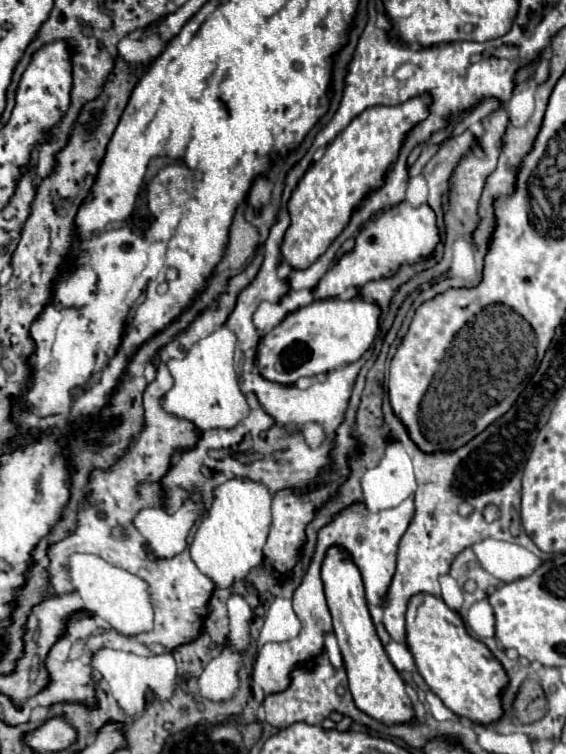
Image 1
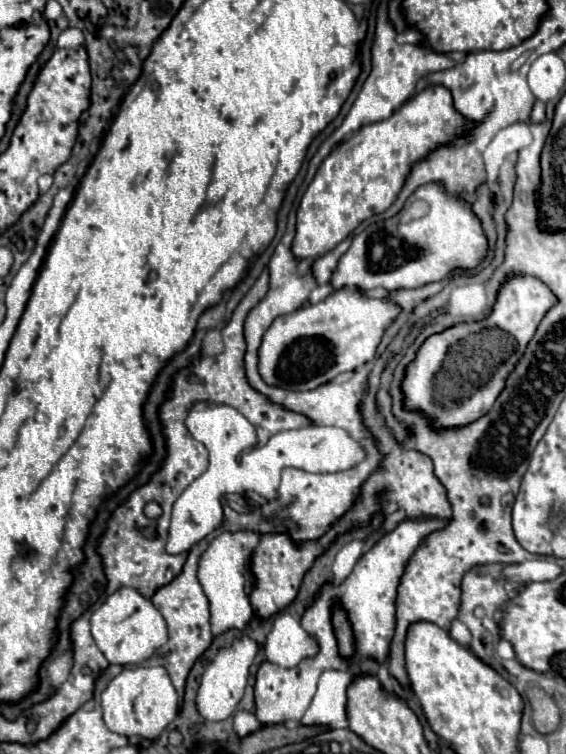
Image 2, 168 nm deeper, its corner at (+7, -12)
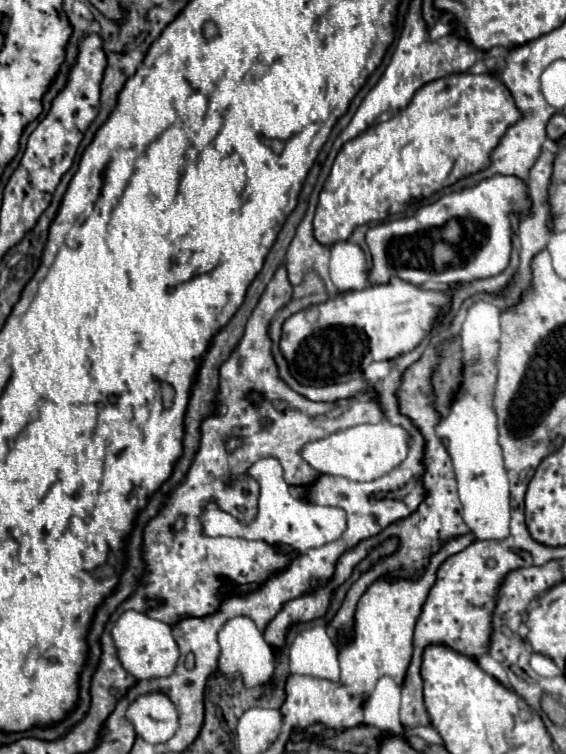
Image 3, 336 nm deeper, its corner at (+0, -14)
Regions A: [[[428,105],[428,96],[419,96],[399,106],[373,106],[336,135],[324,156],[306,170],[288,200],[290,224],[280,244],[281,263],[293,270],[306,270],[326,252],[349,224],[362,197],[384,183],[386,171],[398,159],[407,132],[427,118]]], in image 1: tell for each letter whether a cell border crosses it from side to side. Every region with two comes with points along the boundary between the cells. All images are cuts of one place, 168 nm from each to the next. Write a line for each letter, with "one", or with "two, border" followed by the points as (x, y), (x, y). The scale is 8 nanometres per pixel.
A: one

